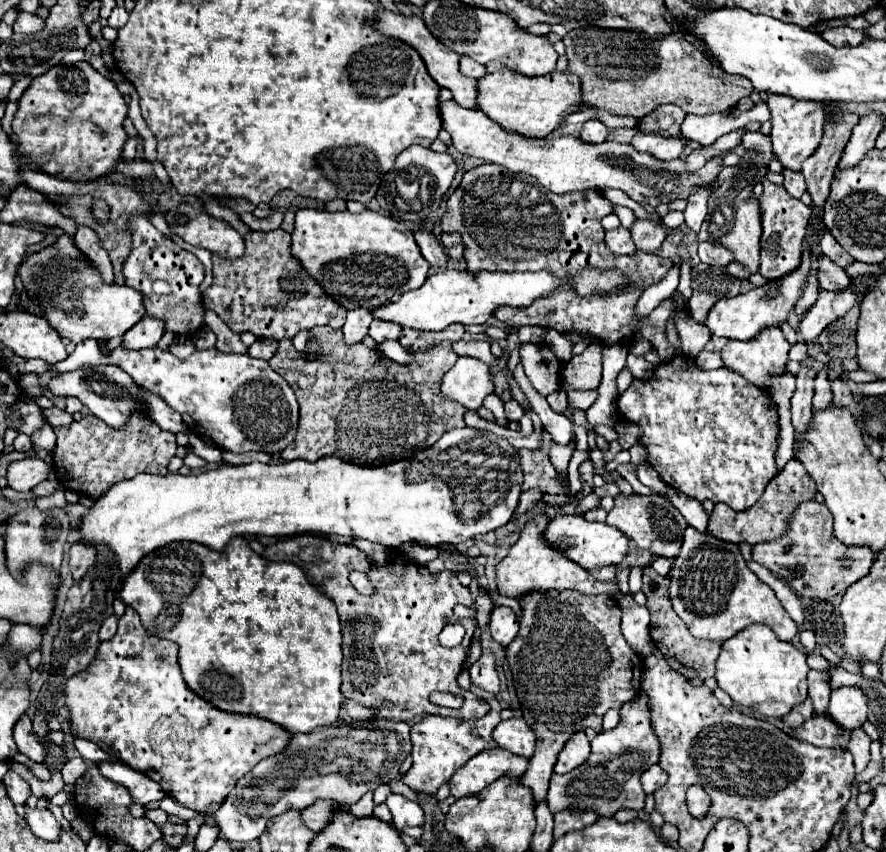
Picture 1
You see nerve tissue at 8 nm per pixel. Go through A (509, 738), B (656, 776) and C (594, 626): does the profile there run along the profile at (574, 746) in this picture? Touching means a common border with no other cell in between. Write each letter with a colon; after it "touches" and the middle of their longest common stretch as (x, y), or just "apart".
A: apart
B: apart
C: touches (562, 747)

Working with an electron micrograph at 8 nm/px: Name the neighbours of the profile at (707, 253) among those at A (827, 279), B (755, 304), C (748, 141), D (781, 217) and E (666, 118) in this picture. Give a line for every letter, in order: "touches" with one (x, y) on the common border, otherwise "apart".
A: apart
B: apart
C: touches (721, 245)
D: apart
E: apart

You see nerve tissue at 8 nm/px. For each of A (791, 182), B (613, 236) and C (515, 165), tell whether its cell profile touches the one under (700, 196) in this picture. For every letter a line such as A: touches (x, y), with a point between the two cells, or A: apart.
A: apart
B: apart
C: touches (697, 188)

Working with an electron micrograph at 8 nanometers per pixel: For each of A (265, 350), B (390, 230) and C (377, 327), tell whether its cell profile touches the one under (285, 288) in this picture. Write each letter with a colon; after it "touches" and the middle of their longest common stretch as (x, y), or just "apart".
A: touches (268, 338)
B: touches (313, 276)
C: apart

